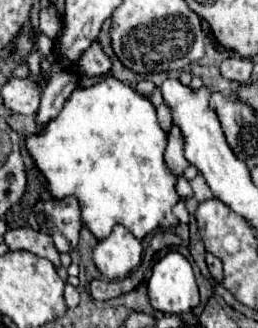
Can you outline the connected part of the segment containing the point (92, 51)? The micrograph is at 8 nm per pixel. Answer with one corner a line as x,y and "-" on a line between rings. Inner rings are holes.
95,39
89,45
89,49
81,53
77,63
73,65
73,71
79,75
87,75
87,77
101,77
101,75
107,75
111,67
113,67
111,59
105,55
99,39

